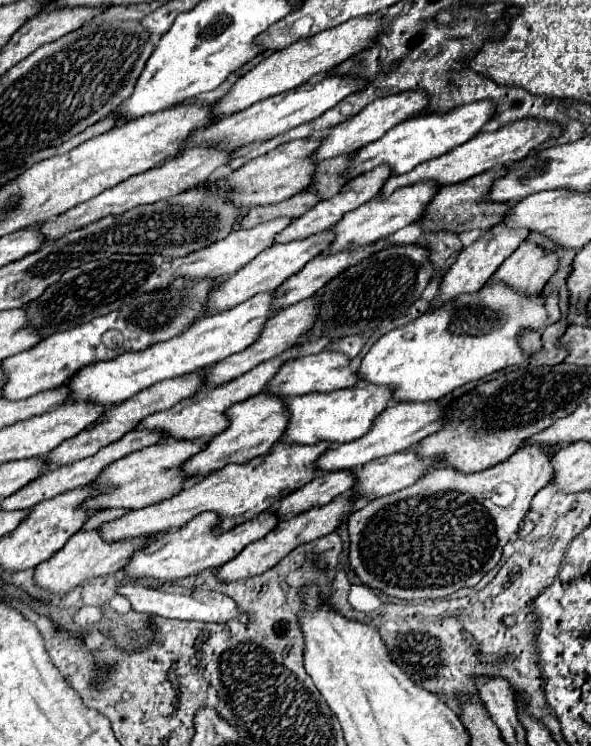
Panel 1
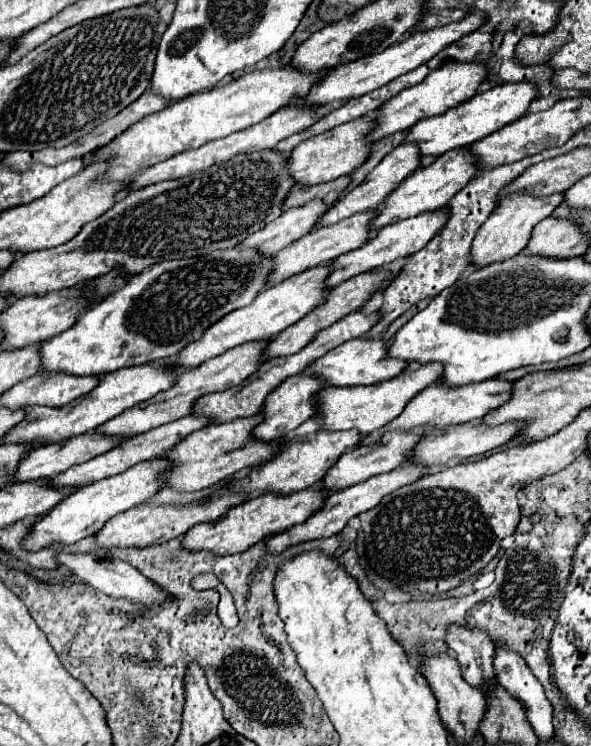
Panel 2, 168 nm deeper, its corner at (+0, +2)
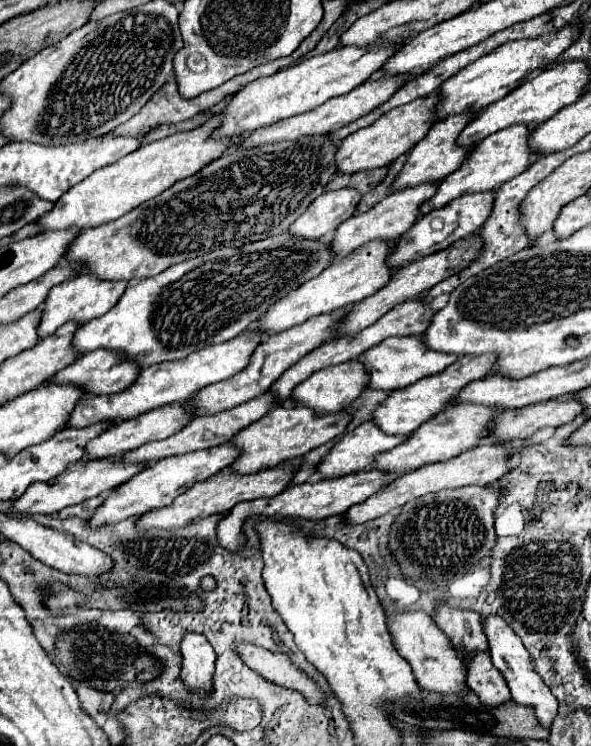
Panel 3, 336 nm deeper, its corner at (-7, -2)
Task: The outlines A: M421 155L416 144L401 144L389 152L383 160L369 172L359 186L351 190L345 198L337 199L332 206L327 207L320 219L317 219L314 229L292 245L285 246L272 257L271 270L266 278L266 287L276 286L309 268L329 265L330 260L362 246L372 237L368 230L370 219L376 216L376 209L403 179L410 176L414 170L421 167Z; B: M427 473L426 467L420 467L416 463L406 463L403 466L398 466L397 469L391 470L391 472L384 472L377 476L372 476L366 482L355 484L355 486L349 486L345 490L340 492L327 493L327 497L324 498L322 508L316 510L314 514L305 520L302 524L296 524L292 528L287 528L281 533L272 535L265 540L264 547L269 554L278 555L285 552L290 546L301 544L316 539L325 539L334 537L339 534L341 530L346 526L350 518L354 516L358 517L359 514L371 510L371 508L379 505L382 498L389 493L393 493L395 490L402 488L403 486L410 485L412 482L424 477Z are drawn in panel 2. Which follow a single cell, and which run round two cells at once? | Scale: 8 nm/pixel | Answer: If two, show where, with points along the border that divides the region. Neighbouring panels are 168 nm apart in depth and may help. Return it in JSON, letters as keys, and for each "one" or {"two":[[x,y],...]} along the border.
{"A":{"two":[[374,210],[353,213],[334,223],[314,227]]},"B":"one"}

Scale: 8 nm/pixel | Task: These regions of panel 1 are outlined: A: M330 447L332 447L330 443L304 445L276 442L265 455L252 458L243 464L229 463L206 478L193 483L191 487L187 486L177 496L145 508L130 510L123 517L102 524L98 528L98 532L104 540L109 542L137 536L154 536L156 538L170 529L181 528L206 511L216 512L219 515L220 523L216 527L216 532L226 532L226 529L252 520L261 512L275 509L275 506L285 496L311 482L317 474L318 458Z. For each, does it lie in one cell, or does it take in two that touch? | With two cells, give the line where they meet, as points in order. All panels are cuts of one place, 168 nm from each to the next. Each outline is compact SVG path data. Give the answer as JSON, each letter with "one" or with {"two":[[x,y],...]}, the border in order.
{"A":"one"}

